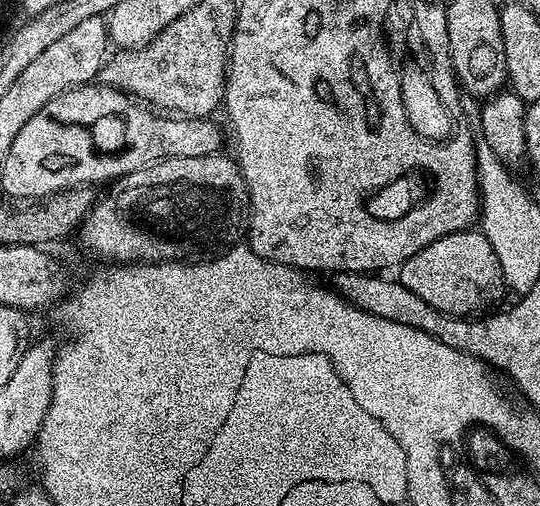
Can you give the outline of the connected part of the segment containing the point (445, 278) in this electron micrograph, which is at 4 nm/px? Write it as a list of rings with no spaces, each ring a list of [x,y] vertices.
[[[481,231],[450,233],[444,238],[444,244],[435,243],[422,249],[400,266],[396,280],[408,287],[408,291],[416,291],[433,309],[459,319],[481,314],[478,312],[488,308],[498,293],[506,293],[508,289],[492,243]]]

